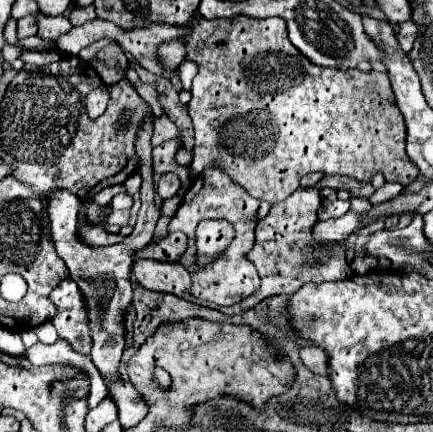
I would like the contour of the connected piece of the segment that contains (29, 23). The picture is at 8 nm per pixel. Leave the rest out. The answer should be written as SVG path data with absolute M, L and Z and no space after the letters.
M25 16L25 18L21 18L21 20L17 22L17 36L19 36L19 40L29 38L29 36L35 36L37 30L39 30L39 28L37 28L35 16Z

